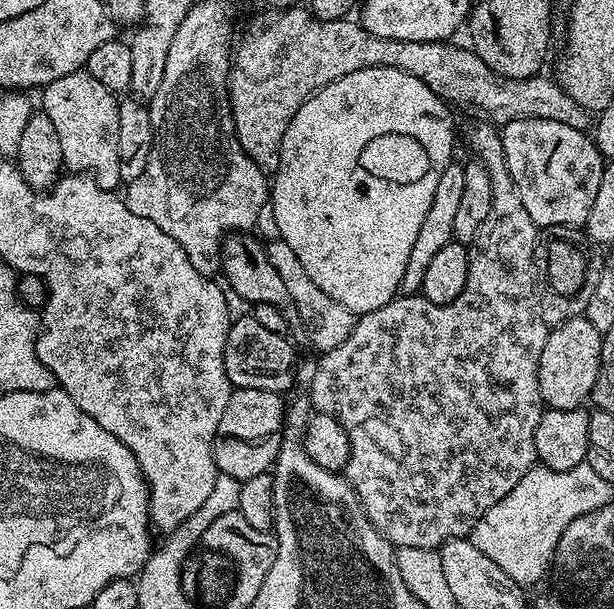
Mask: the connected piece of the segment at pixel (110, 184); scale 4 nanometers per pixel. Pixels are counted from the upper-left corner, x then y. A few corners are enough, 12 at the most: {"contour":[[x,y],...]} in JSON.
{"contour":[[84,70],[43,87],[64,165],[107,190],[117,95]]}

